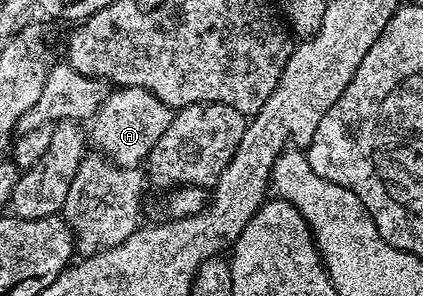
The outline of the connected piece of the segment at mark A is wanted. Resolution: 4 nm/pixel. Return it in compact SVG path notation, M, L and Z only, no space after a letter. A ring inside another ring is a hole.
M124 86L107 93L102 107L92 119L92 142L110 161L123 168L138 168L149 159L156 140L168 132L168 124L173 120L175 111L165 106L152 92L144 88ZM142 162L142 163L141 163Z

